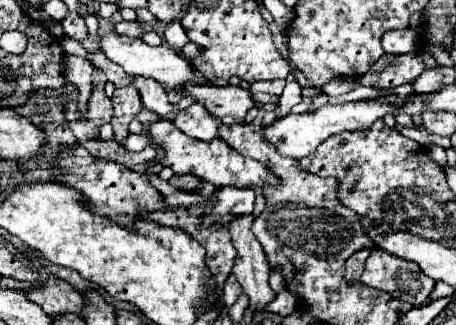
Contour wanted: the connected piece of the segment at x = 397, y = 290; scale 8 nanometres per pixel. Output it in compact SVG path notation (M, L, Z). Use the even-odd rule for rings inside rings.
M374 249L370 253L360 281L414 307L422 305L430 297L436 283L412 261L400 261L400 257L382 249Z

